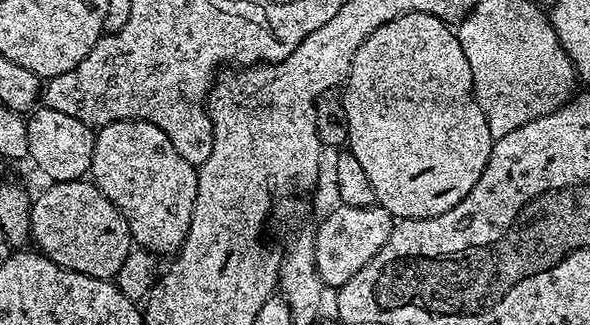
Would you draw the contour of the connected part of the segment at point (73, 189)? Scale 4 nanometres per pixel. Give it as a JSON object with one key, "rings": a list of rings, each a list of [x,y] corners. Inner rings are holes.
{"rings":[[[92,180],[55,181],[46,184],[41,194],[32,198],[31,241],[44,257],[59,267],[108,281],[116,278],[123,259],[134,248],[127,219],[99,191]]]}

